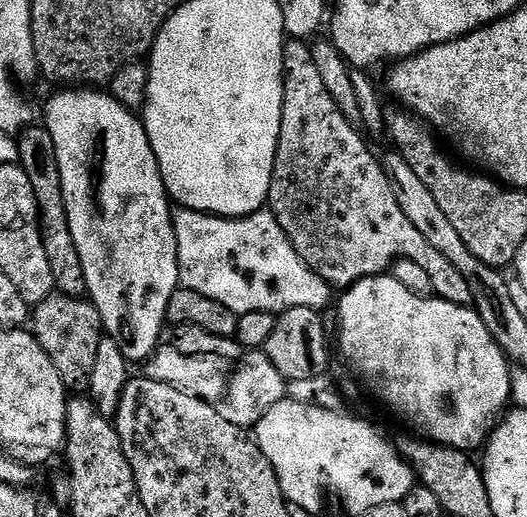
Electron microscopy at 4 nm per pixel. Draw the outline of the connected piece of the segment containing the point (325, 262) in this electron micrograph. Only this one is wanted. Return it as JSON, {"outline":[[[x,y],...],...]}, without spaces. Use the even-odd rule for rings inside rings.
{"outline":[[[301,40],[286,41],[285,99],[283,100],[283,112],[281,113],[281,135],[277,145],[277,155],[273,165],[273,179],[271,180],[269,201],[267,203],[268,209],[273,213],[279,224],[279,228],[283,228],[283,232],[287,236],[287,240],[291,240],[295,252],[299,252],[303,264],[307,264],[307,268],[311,268],[311,272],[319,275],[330,288],[354,286],[356,282],[364,278],[376,278],[384,275],[398,260],[411,260],[411,264],[419,264],[419,268],[423,268],[423,272],[427,272],[427,276],[431,276],[433,294],[436,297],[447,300],[451,304],[472,307],[473,297],[471,296],[471,288],[467,288],[467,280],[463,280],[463,276],[459,276],[459,272],[455,272],[455,264],[451,264],[451,260],[446,260],[438,250],[431,248],[431,244],[427,244],[427,240],[423,240],[423,235],[411,225],[411,220],[407,220],[407,216],[403,216],[403,208],[399,208],[399,200],[395,196],[388,173],[383,169],[382,163],[378,159],[377,162],[373,159],[373,154],[365,147],[365,142],[361,139],[360,133],[362,134],[362,131],[354,123],[349,122],[343,116],[343,112],[339,112],[339,104],[335,104],[335,100],[331,100],[331,92],[327,92],[327,87],[323,85],[323,80],[319,77],[319,68],[315,68],[312,49]]]}

